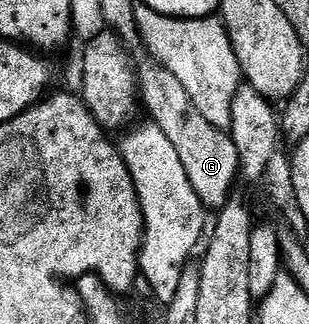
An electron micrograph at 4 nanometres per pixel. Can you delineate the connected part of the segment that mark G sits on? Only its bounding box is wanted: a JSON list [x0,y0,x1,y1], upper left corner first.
[134,56,241,210]

